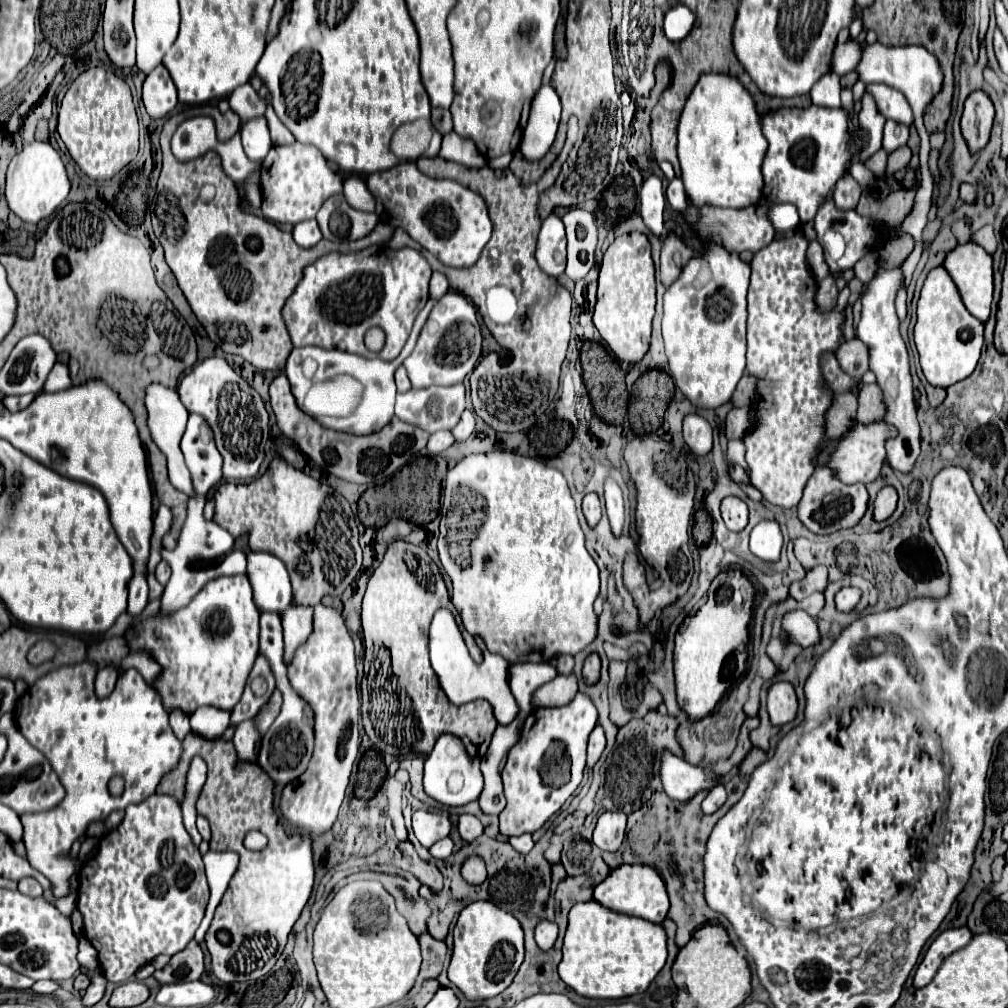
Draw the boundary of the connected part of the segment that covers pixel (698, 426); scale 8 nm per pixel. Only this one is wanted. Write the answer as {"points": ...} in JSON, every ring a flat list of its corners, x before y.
{"points":[[699,415,683,419,683,437,695,455,707,455,713,447,713,427]]}

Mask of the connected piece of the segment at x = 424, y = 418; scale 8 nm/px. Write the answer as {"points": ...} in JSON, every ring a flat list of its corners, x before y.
{"points":[[427,387,399,393,395,401,395,415,421,427,427,433,453,429,465,409,465,387]]}

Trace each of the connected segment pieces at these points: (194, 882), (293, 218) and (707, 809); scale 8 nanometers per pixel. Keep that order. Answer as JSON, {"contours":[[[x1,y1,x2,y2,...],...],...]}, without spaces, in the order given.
{"contours":[[[153,793,149,795,147,799,143,799,141,803,133,803,125,809,125,817,121,821,121,825,117,829,113,829,111,833,107,833,105,837,101,837,99,845,97,845,97,851,83,863,81,871,79,871,79,891,77,891,77,909,81,911,83,915,83,933,85,937,89,939,89,943,97,949,99,953,99,965,101,965,101,971,105,975,107,981,111,983,125,983,129,981,135,971,147,963,151,963,157,955,165,953,165,955,175,955,177,951,181,951,195,935,201,919,203,919,203,913,205,913,205,907,207,907,207,901,209,901,209,887,207,887,207,879,205,879,205,869,203,869,203,861,201,861,201,853,199,849,193,845,189,833,185,831,183,827,183,819,181,819,181,807,179,807,179,801,173,797,173,795,161,795,161,793]],[[293,143,293,145,283,145,283,147,273,147,267,155,267,159,263,161,261,167,261,189,263,189,263,205,261,205,261,213,265,219,273,221,273,223,301,223,307,219,315,219,317,211,321,209,321,205,337,195,343,193,343,179,337,171,333,171,325,157,321,155,321,151,317,151,317,147,313,145,303,145,303,143]],[[715,785,713,789,709,789,709,793,707,793,707,797,703,799,703,803,701,803,701,809,703,809,703,813,715,813,723,803,725,803,725,799,727,799,727,791,725,791,725,787,723,785]]]}

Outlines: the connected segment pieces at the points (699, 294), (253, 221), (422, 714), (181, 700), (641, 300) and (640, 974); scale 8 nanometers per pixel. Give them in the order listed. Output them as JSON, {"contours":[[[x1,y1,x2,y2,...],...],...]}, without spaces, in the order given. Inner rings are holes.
{"contours":[[[705,241,705,253,691,257,677,283,663,295,663,339,669,369,677,387,699,409,717,409,727,403,743,377,747,287,749,265,723,245],[701,273,705,273,705,279,697,283]],[[177,115,169,117,161,131,163,171,157,181,157,189,169,191,177,197,179,211,185,219,181,237,161,237,167,265,171,267,183,295,187,297,193,313,197,315,211,341,215,341,225,353,239,355,257,369,279,371,285,367,285,361,293,349,281,311,285,307,285,301,299,285,303,269,333,251,357,253,363,247,387,243,393,235,393,229,385,223,379,223,377,231,373,231,369,239,359,239,357,243,329,243,327,239,321,239,317,247,297,247,291,233,279,231,263,217,241,211,239,191,235,183,223,173,221,161,215,151,207,151,203,157,187,163,181,163,171,155,169,141,179,125,179,119,181,117],[205,183,211,183,217,189,215,199,209,203,199,199,199,189],[249,237,257,237,261,241,261,247,243,247]],[[395,541,389,545,381,565,373,571,367,591,363,597,363,631,377,637,391,653,393,673,399,679,401,689,411,699,413,715,417,715,417,727,421,727,421,739,409,747,409,753,421,753,429,755,433,749,437,737,441,733,453,733,457,735,467,753,471,757,479,755,479,747,487,743,497,727,497,719,493,715,493,707,487,701,473,701,465,705,453,705,447,695,443,693,435,671,429,663,429,623,439,607,453,607,447,595,445,581,433,563,431,567,419,567,417,569,407,565,405,561,407,543]],[[247,575,213,579,197,593,197,597,192,599,191,607,181,609,173,615,157,615,153,617,153,621,147,619,143,623,135,623,133,627,137,635,129,643,131,651,149,649,155,655,155,659,163,665,163,671,153,687,163,697,167,711,181,709,185,713,193,713,201,705,215,705,219,709,233,709,237,705,259,651,259,609,251,599,251,585]],[[637,231,617,237,605,251,599,267,599,291,593,315,599,335,617,359,628,363,643,359,649,349,655,306,656,279,649,239]],[[597,901,577,903,569,911,559,977,577,995,623,999,643,993,667,959,667,935,661,925,605,909]]]}

